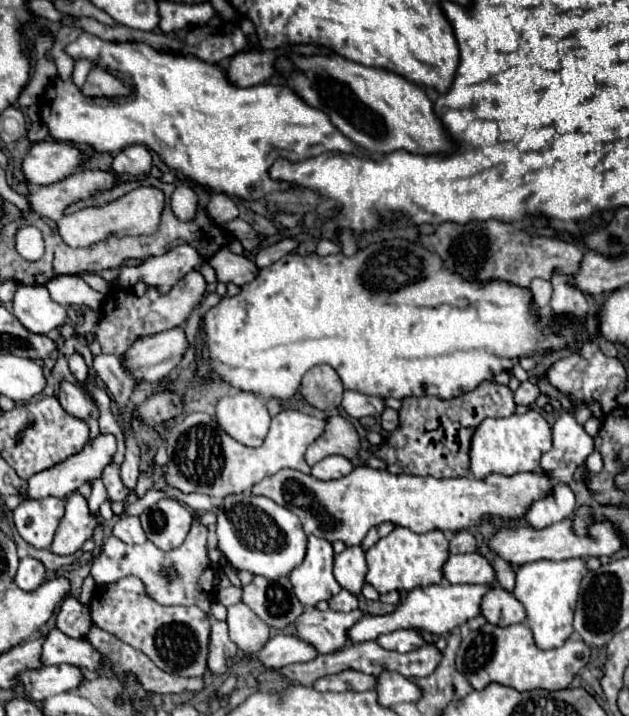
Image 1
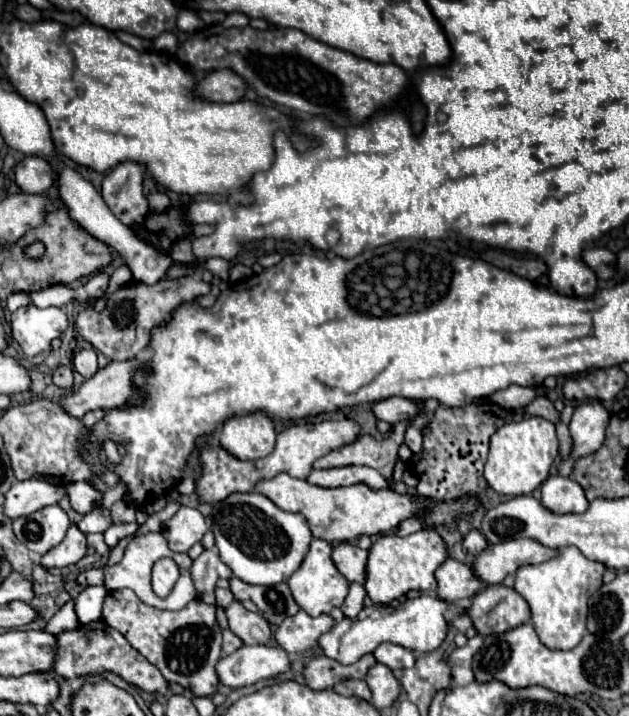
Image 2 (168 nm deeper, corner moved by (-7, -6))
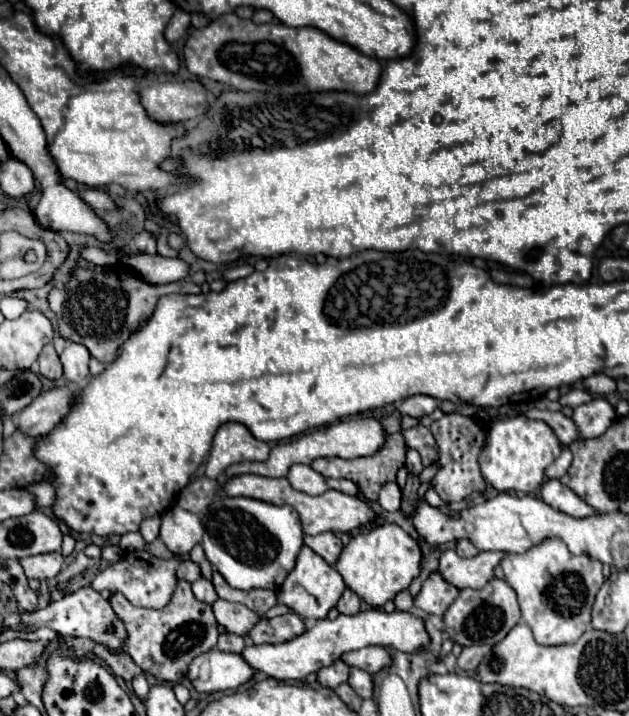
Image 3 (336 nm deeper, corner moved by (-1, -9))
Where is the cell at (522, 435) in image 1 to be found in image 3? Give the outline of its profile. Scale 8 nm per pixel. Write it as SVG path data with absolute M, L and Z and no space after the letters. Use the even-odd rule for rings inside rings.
M524 414L516 418L506 418L492 422L488 426L486 444L480 450L480 470L482 478L492 484L498 492L524 492L530 494L540 488L544 480L544 470L560 456L560 440L554 430L540 420L524 418Z

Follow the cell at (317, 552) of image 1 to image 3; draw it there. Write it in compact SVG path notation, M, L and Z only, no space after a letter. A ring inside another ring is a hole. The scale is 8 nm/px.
M302 546L294 570L288 574L288 578L284 580L284 584L280 586L276 596L278 596L280 604L292 608L302 618L306 618L306 620L322 620L322 618L326 618L328 610L336 606L336 602L338 602L338 598L342 596L344 590L346 590L346 584L340 578L340 574L336 572L336 568L330 566L328 562L324 562L324 558L320 558L308 546Z

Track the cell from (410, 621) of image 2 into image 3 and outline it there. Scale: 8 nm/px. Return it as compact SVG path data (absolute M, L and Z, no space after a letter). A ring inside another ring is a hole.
M364 610L354 616L338 616L336 620L316 620L314 626L312 622L308 624L306 632L282 642L282 644L252 644L242 650L242 658L256 670L266 674L268 678L276 680L304 680L308 674L318 672L324 666L330 666L336 662L344 652L358 650L364 646L396 646L398 650L412 652L418 650L424 642L428 642L428 634L424 630L424 622L410 612L384 612L384 610Z

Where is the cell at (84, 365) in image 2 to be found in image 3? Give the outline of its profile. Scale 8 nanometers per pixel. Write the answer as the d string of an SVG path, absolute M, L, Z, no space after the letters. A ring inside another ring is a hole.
M69 342L68 346L64 348L64 352L60 354L60 360L64 364L64 378L68 382L84 384L90 378L90 372L88 372L90 354L88 354L86 346Z

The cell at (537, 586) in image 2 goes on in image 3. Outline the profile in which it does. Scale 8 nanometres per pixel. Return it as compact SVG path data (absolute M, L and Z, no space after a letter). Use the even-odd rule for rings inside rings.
M546 538L540 544L532 546L530 550L522 552L522 554L506 554L502 558L500 566L504 570L506 582L518 594L518 604L520 604L520 610L522 610L522 618L532 628L538 644L544 644L544 646L572 644L584 634L584 630L590 628L592 604L594 604L594 598L596 598L600 586L604 584L602 562L600 560L596 560L588 554L574 556L560 538Z

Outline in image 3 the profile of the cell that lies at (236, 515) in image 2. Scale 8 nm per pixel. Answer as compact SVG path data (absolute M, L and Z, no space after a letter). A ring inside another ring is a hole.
M218 498L210 508L204 524L204 538L202 546L204 552L208 550L210 564L226 578L232 588L238 590L254 590L254 588L268 588L278 590L286 576L296 566L296 556L302 548L302 524L298 512L292 506L274 506L268 502L260 502L254 498Z

